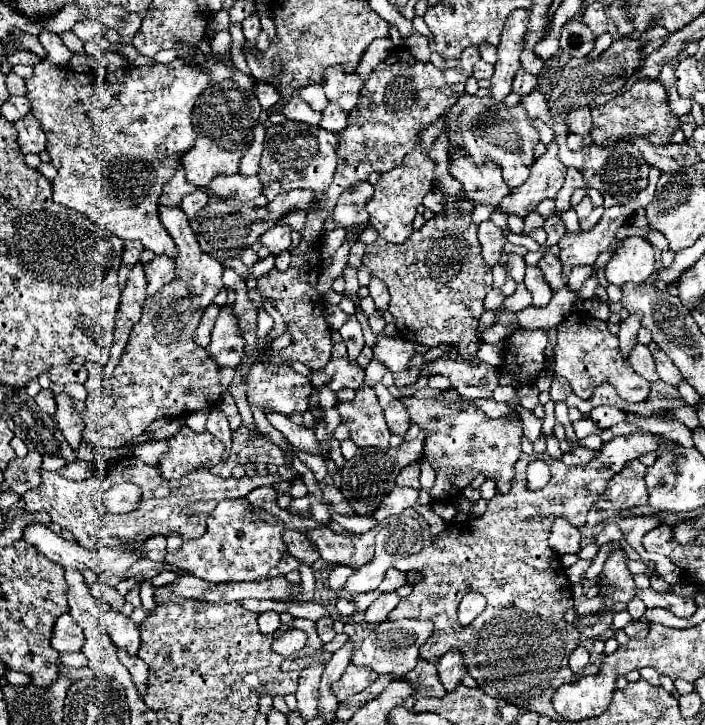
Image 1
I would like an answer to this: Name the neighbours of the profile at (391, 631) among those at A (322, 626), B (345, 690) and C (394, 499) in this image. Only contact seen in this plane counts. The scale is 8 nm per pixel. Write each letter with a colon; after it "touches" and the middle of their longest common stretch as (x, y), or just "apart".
A: apart
B: touches (367, 666)
C: apart

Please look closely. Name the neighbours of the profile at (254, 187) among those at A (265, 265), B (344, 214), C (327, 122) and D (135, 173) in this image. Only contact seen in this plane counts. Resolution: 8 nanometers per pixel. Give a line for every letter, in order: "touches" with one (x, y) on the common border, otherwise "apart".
A: apart
B: apart
C: apart
D: apart

